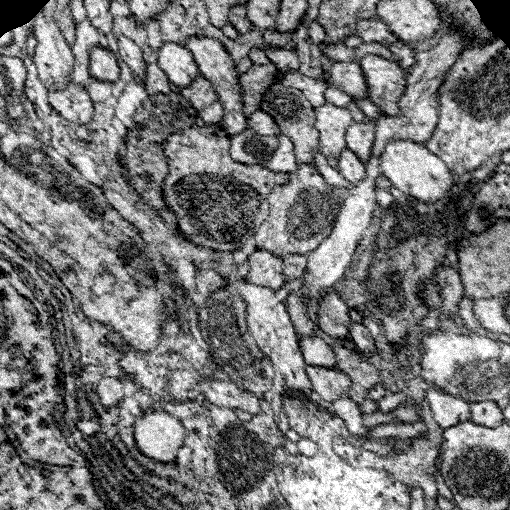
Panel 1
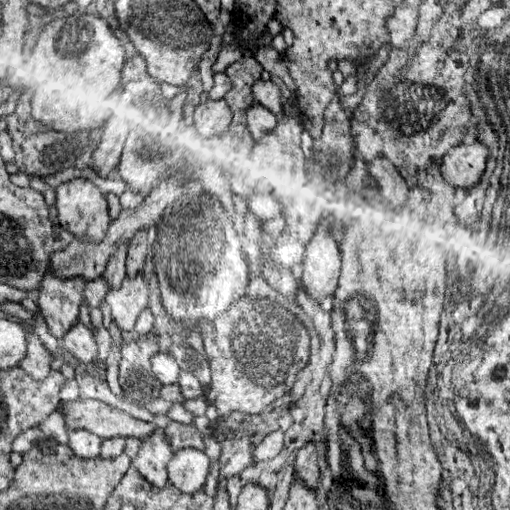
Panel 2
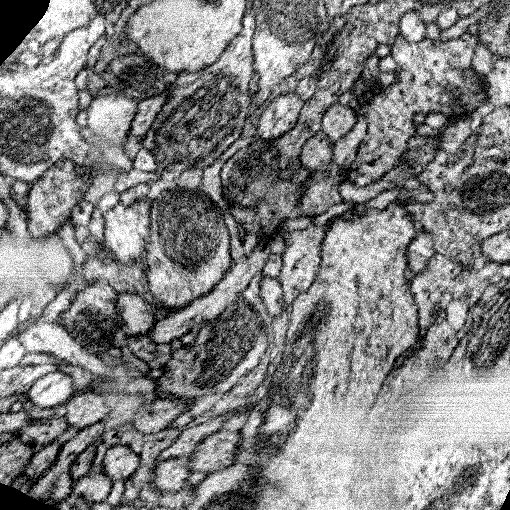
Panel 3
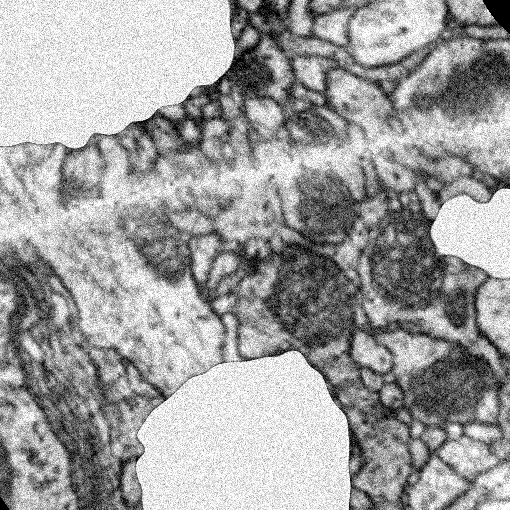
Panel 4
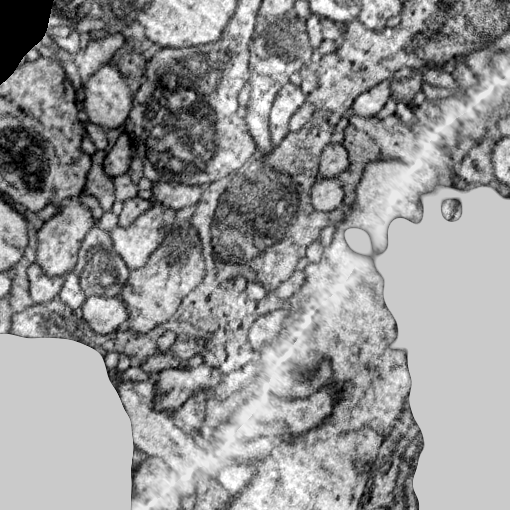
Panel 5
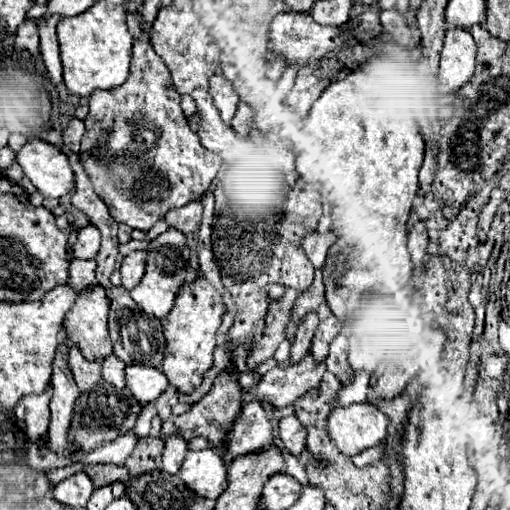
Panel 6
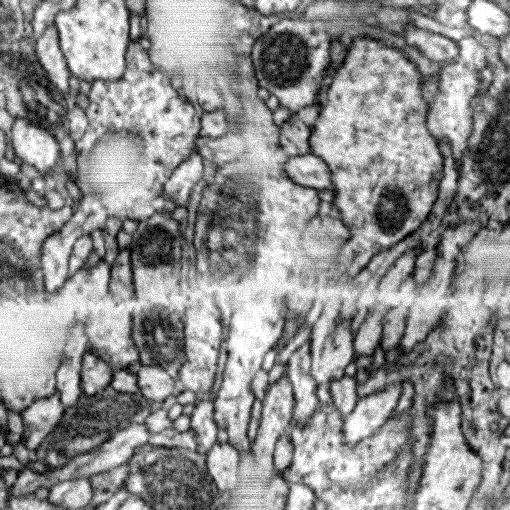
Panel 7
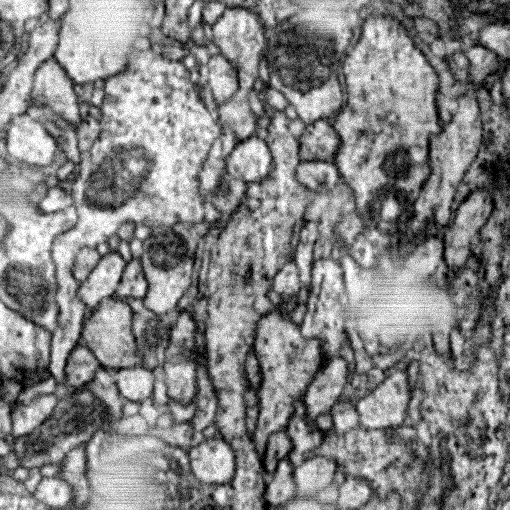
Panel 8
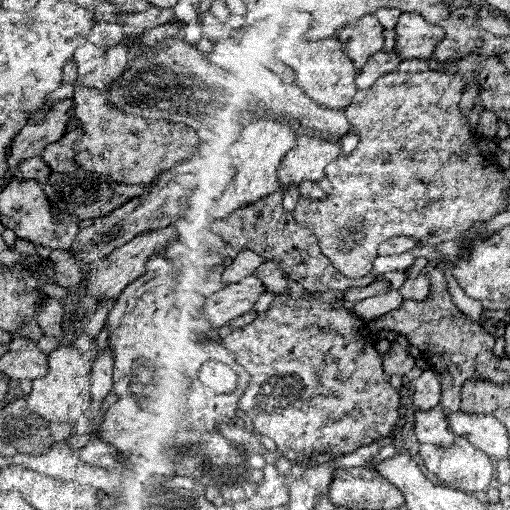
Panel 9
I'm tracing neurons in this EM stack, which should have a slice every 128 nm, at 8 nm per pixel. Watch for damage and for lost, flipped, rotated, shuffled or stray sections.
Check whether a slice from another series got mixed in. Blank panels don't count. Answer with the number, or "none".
9

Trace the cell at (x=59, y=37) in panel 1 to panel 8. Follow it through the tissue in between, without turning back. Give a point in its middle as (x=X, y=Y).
(x=385, y=408)

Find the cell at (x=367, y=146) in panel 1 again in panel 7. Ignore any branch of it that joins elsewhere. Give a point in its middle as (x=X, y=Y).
(x=178, y=190)

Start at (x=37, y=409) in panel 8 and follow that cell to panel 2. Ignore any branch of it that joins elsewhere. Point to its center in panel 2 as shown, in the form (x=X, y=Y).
(x=38, y=361)

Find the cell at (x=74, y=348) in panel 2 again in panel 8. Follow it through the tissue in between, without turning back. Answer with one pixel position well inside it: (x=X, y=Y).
(x=82, y=364)

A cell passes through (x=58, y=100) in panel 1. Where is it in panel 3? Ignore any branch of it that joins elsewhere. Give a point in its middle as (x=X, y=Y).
(x=213, y=453)

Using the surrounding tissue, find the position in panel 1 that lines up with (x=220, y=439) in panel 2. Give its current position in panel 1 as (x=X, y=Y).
(x=170, y=105)

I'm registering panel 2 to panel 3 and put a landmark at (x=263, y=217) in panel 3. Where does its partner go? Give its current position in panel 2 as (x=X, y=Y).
(x=265, y=214)

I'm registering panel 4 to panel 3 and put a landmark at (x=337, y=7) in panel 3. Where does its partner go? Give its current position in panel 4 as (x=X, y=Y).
(x=425, y=435)

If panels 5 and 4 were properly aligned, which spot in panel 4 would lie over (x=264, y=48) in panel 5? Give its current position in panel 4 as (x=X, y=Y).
(x=445, y=362)

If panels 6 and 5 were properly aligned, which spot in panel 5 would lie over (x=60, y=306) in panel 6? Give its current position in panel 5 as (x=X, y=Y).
(x=51, y=223)

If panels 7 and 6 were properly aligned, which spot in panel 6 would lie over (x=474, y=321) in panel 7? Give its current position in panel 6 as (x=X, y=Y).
(x=456, y=326)

